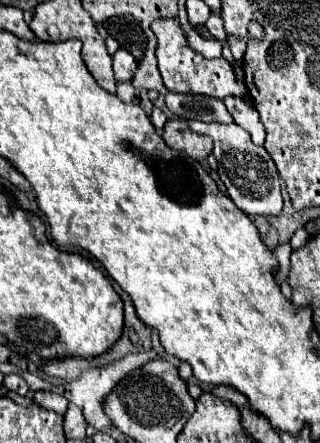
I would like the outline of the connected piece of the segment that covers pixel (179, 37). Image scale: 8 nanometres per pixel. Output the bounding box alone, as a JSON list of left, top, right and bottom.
[151,17,247,99]

